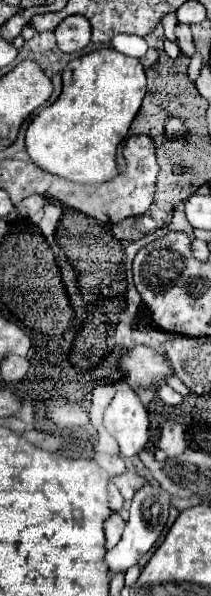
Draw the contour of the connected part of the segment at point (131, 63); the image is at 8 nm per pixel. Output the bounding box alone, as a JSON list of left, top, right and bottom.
[26,49,146,183]

